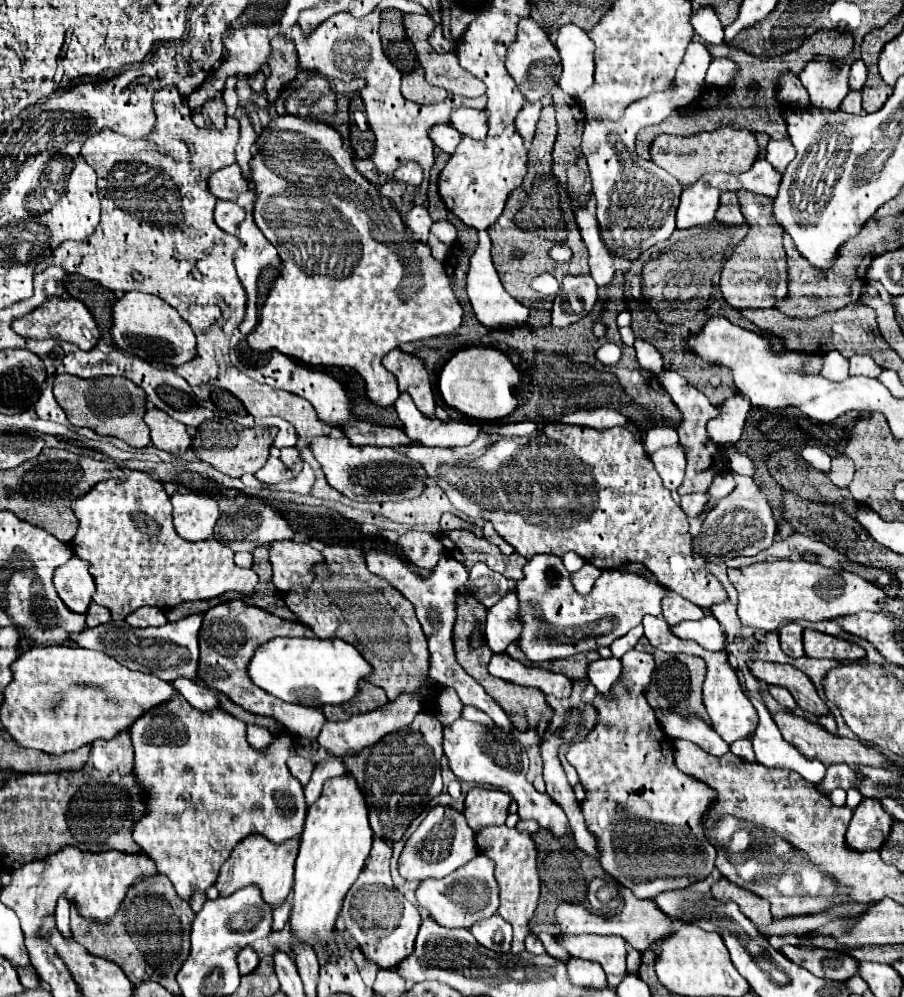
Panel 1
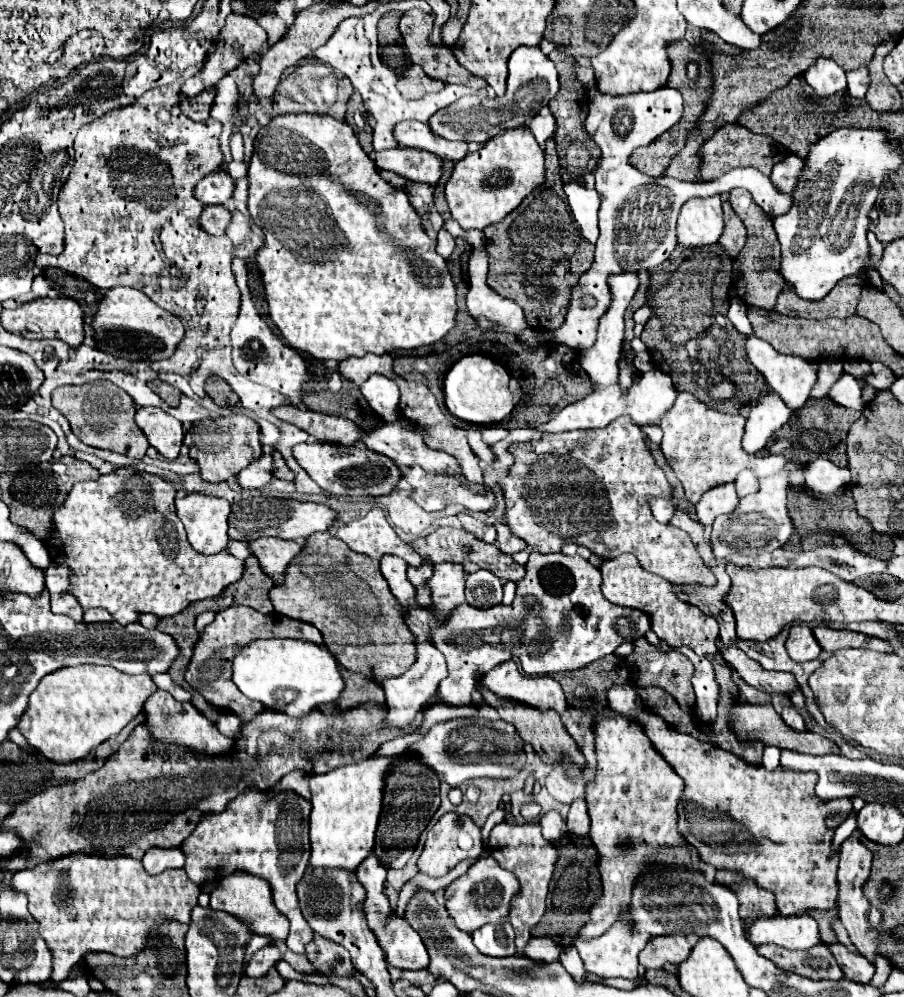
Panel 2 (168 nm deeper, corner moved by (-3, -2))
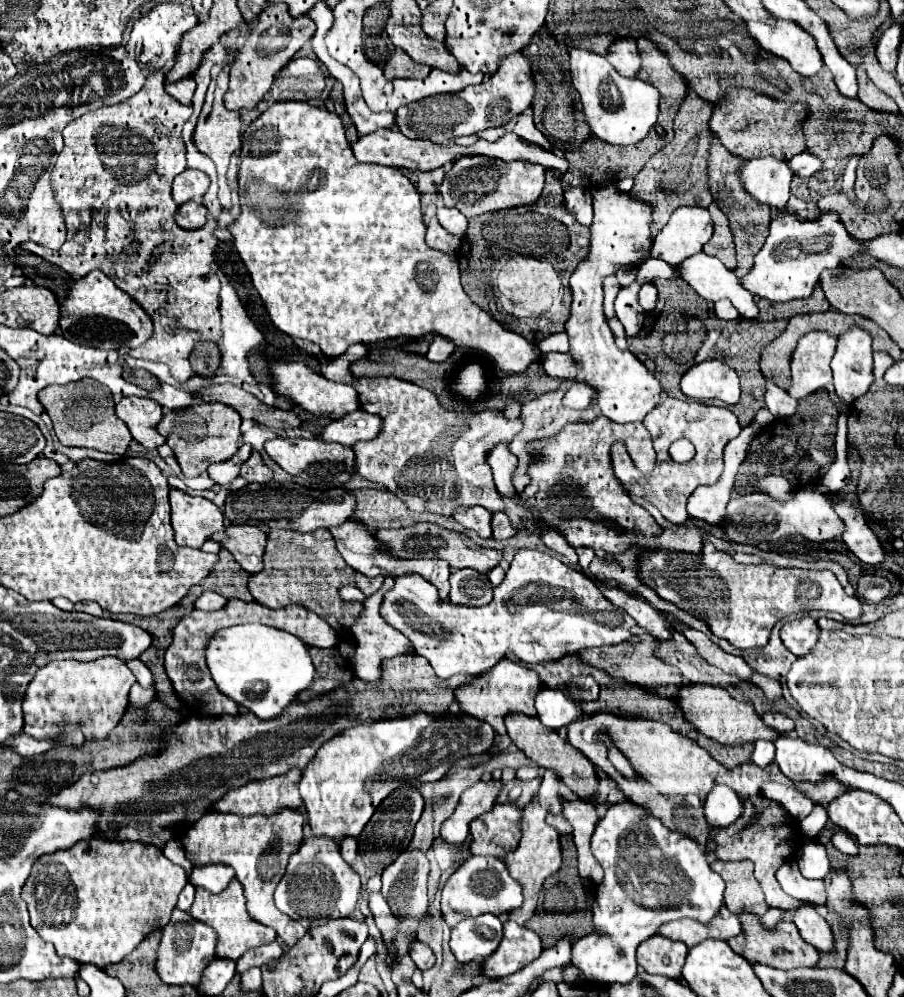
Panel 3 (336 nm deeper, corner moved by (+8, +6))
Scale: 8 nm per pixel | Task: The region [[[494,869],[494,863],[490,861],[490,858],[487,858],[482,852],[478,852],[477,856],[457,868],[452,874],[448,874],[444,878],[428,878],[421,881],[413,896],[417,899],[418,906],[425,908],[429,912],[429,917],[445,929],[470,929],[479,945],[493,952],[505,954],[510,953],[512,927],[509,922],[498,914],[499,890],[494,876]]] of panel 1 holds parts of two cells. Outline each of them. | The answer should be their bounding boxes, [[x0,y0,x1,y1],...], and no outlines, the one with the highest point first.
[[415,852,499,929],[470,913,512,954]]

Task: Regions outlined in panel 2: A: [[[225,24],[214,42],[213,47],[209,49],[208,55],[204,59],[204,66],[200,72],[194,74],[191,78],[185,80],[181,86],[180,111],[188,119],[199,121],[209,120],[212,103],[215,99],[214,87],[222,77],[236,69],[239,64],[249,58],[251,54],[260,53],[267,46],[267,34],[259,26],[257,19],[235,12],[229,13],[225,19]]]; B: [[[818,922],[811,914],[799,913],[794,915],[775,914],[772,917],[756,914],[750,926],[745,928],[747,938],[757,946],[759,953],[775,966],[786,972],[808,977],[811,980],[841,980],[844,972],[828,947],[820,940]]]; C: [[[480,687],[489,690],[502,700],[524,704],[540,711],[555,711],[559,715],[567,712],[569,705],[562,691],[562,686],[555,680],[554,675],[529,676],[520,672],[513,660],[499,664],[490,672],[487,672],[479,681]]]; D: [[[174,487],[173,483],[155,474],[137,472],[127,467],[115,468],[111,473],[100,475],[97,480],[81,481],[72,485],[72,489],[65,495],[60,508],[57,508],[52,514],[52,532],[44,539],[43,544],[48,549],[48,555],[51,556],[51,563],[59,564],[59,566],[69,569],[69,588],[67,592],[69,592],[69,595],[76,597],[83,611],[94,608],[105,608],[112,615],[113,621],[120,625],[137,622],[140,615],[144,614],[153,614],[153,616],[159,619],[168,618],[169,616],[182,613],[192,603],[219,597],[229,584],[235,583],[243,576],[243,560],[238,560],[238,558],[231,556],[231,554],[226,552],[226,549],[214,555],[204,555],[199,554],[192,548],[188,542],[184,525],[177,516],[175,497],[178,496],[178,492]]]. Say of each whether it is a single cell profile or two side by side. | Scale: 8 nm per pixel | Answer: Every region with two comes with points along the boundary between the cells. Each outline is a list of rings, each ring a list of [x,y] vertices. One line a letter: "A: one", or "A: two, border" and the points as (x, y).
A: two, border (213, 87), (206, 87), (195, 95), (190, 96), (181, 93)
B: two, border (822, 943), (820, 942), (807, 949), (787, 949), (770, 942), (761, 943), (757, 947)
C: one
D: one

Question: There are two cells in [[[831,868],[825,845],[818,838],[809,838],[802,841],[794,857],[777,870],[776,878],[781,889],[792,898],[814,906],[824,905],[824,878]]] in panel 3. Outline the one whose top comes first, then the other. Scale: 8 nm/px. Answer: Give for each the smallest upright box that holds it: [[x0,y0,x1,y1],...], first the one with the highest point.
[[793,838,832,880],[776,858,826,906]]

